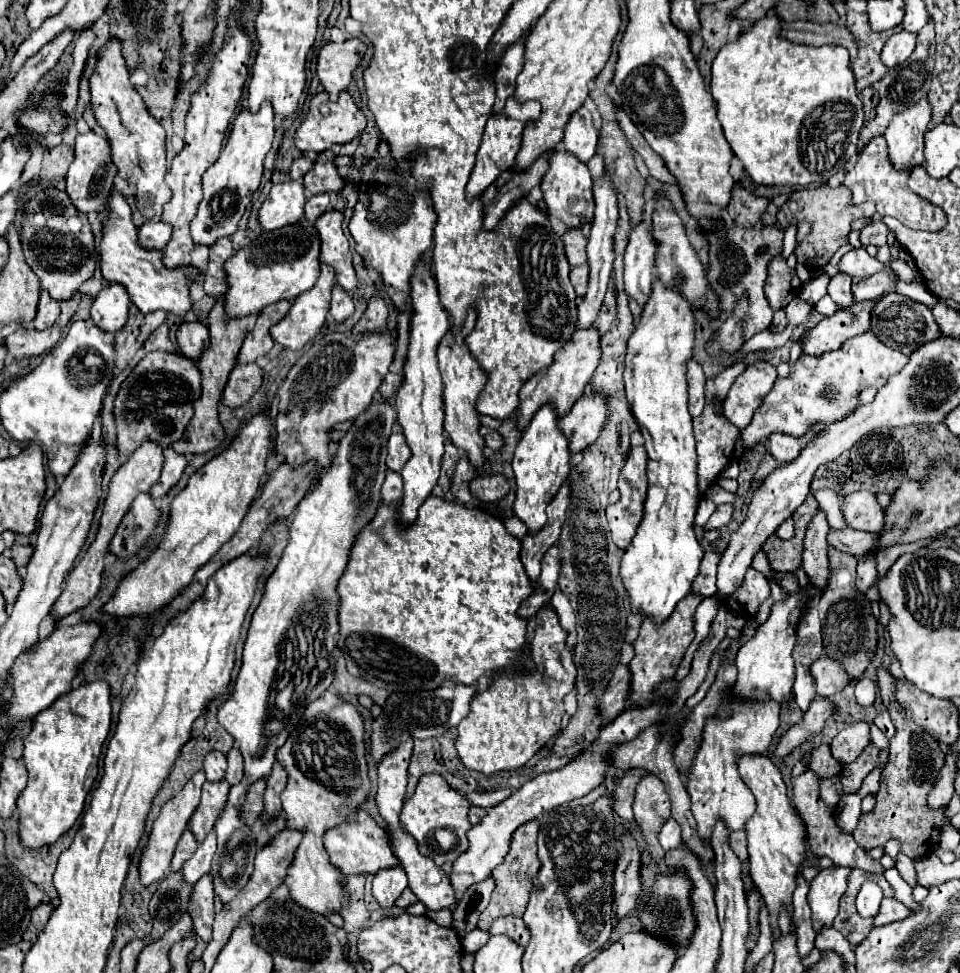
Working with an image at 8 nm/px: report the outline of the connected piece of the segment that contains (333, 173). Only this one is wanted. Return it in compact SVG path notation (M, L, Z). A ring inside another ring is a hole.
M325 150L315 160L313 170L309 170L303 178L305 192L309 196L321 194L321 192L341 192L347 182L339 176L335 166L335 154L331 150Z

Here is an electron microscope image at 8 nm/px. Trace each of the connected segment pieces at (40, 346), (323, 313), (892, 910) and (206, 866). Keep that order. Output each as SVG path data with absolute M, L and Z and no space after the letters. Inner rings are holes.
M51 326L43 332L31 328L19 328L17 332L13 332L11 336L5 338L5 348L7 352L11 352L11 356L15 360L23 360L23 358L35 358L41 356L45 352L49 352L61 338L61 330L57 326Z
M321 264L321 276L319 280L315 282L313 290L307 290L305 294L301 294L301 298L295 298L287 316L275 324L271 328L271 336L275 342L279 342L283 348L289 348L289 350L303 350L303 346L323 328L325 324L325 318L327 318L327 312L329 312L329 302L331 302L331 292L333 292L333 286L335 286L335 270L331 266L325 266Z
M883 900L881 902L881 910L877 914L877 918L873 918L875 926L883 926L883 924L891 924L895 920L903 920L909 916L909 908L897 900Z
M211 832L205 842L199 846L199 850L185 862L183 866L183 878L187 884L195 884L203 874L207 874L211 870L211 860L213 860L213 854L217 850L217 842L215 842L215 832Z

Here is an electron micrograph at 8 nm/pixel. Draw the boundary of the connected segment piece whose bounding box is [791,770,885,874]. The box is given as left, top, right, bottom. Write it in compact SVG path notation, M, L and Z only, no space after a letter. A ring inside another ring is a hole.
M807 770L799 776L791 776L791 794L793 794L793 804L797 806L801 818L805 820L807 824L807 832L809 832L809 850L817 856L829 856L837 866L847 866L847 868L861 868L865 872L877 872L881 874L885 868L873 860L869 856L869 852L859 846L851 834L843 834L835 822L835 812L837 808L835 806L829 806L825 802L821 802L821 796L819 796L819 776L813 772L813 770Z

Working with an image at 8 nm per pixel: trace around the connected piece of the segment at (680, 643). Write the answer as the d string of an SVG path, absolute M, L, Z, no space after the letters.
M693 592L687 594L677 604L677 610L665 622L661 622L661 626L657 626L655 622L649 622L649 618L643 618L639 638L633 642L633 646L635 646L635 658L629 662L629 668L633 672L633 682L631 682L633 690L631 690L631 696L629 696L631 704L647 706L651 702L651 698L653 698L655 686L661 684L665 678L673 678L675 676L675 670L677 670L679 662L683 660L685 650L689 648L689 644L695 638L693 616L695 616L697 606L703 600L705 600L703 594L693 594Z

